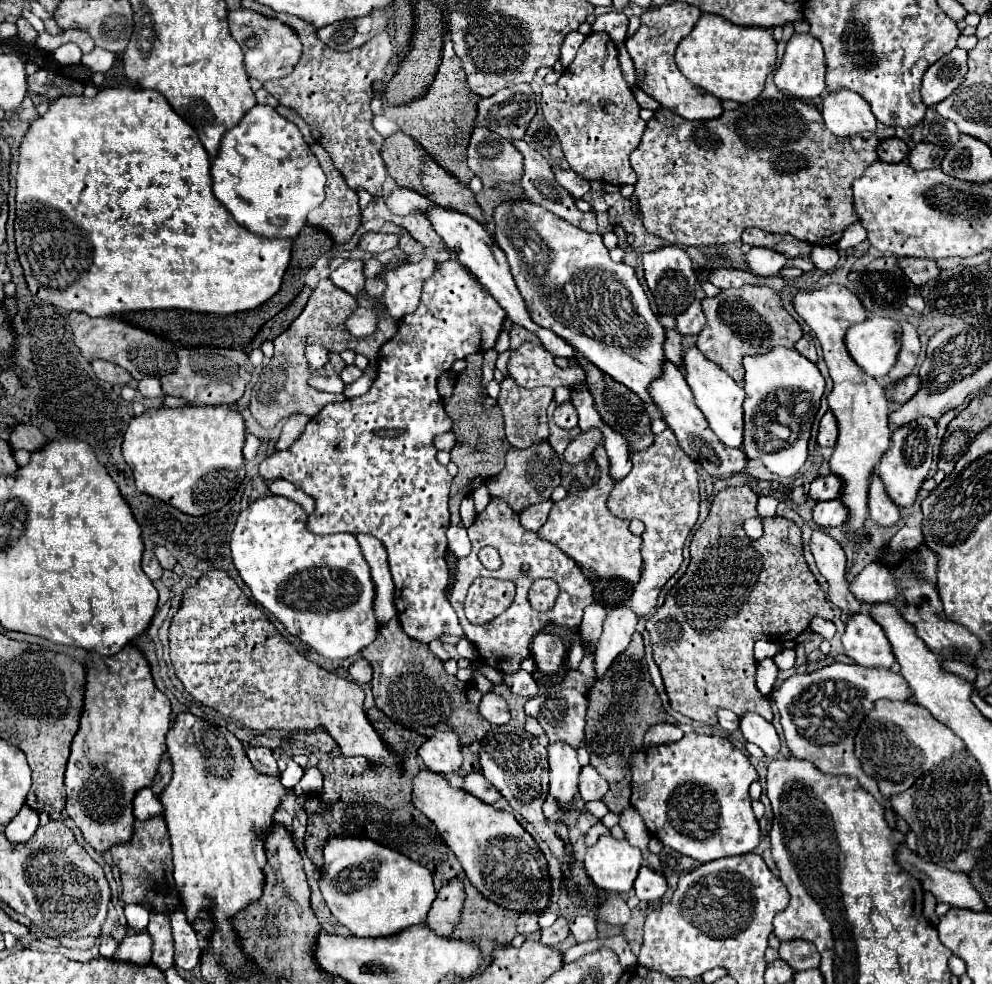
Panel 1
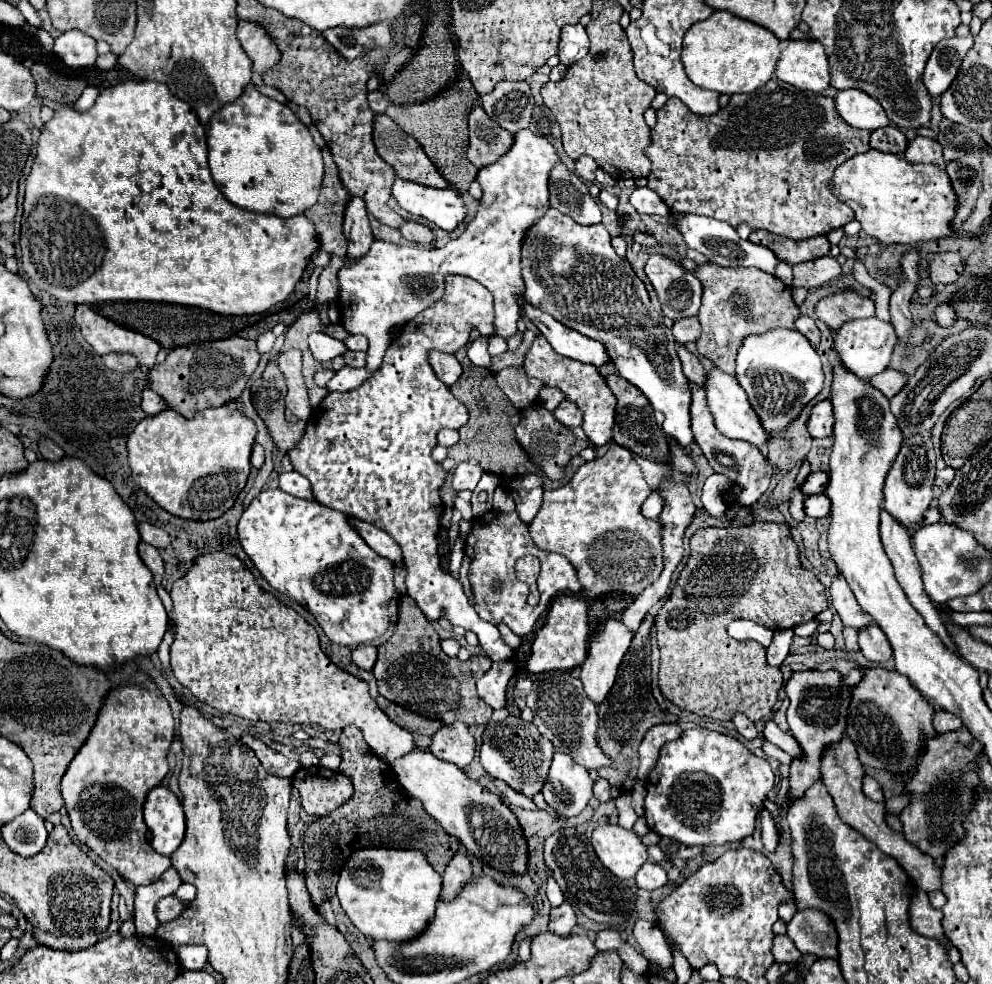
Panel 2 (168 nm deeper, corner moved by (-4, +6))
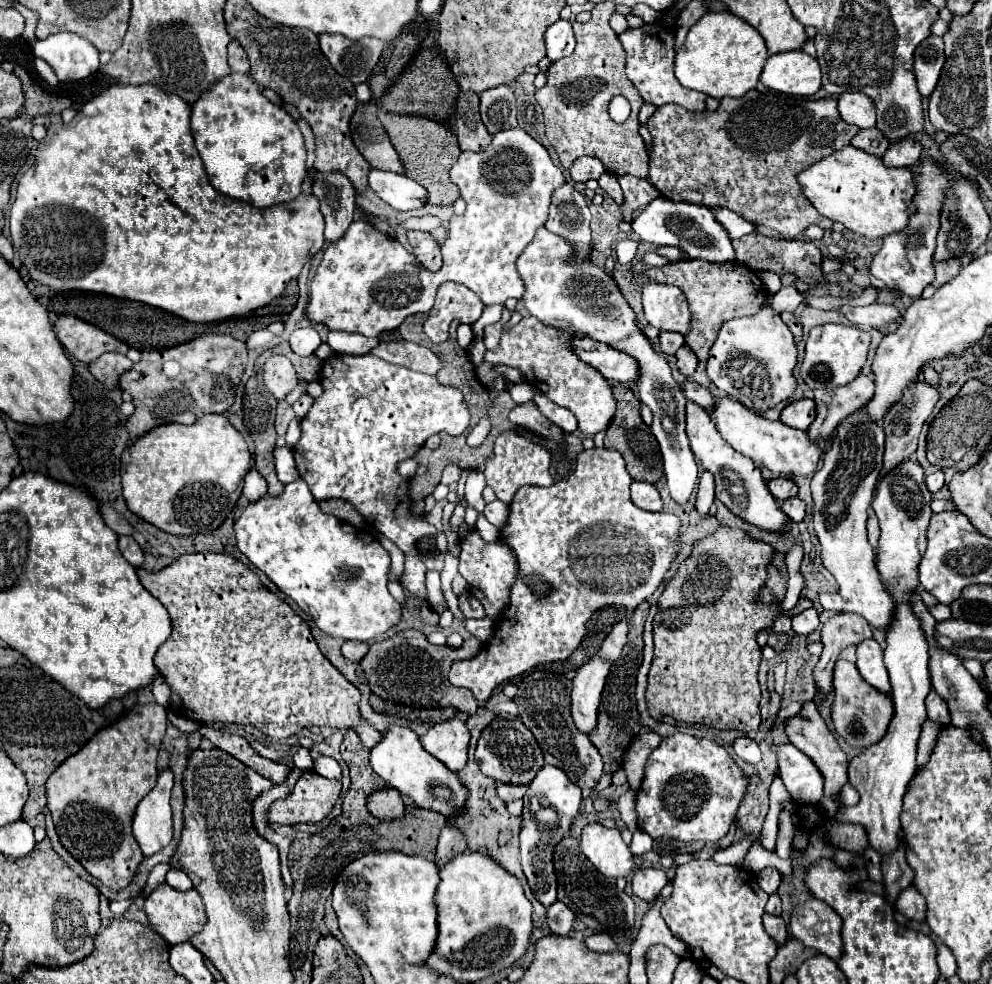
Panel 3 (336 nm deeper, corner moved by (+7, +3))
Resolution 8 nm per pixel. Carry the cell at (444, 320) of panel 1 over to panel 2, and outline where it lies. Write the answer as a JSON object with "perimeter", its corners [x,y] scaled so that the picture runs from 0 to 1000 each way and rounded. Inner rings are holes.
{"perimeter":[[[451,280],[449,299],[445,301],[445,305],[441,305],[434,313],[422,317],[418,325],[406,331],[402,343],[398,343],[390,354],[386,370],[376,384],[372,384],[362,396],[332,398],[326,404],[322,419],[318,415],[305,445],[291,457],[291,467],[295,476],[314,490],[318,508],[322,512],[346,520],[352,526],[362,526],[366,530],[378,533],[400,549],[406,559],[406,573],[410,577],[410,604],[420,612],[430,630],[451,628],[457,636],[467,636],[469,640],[479,642],[489,667],[493,667],[497,673],[509,673],[517,667],[517,661],[505,650],[505,644],[497,634],[481,626],[463,589],[459,589],[445,577],[441,543],[445,539],[443,526],[449,514],[443,498],[451,486],[451,478],[447,478],[447,474],[443,474],[434,465],[434,457],[441,453],[441,439],[445,435],[465,435],[473,427],[473,421],[471,415],[455,400],[455,396],[441,386],[432,370],[432,358],[443,356],[459,360],[461,356],[471,352],[477,333],[481,333],[485,341],[493,343],[499,339],[497,325],[497,301],[489,291],[469,280]]]}

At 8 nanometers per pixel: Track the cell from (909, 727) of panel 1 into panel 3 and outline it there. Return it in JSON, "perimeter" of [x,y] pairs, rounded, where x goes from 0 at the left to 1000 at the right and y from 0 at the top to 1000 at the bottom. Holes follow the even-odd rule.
{"perimeter":[[[845,670],[841,680],[841,716],[839,716],[839,731],[843,745],[863,763],[869,763],[871,759],[877,759],[879,755],[887,753],[893,747],[899,725],[901,718],[897,706],[879,702],[879,698],[871,694],[869,686],[863,682],[861,674]]]}

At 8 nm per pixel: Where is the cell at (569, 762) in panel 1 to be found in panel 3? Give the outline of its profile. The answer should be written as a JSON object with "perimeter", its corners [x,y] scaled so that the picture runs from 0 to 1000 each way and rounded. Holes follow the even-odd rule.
{"perimeter":[[[548,777],[544,786],[532,798],[528,808],[528,822],[526,822],[526,842],[524,842],[524,869],[526,869],[526,883],[532,893],[534,903],[538,905],[540,914],[554,922],[560,916],[560,887],[556,881],[556,865],[565,853],[575,845],[577,834],[581,832],[587,816],[585,800],[581,800],[569,784],[563,784],[556,777]]]}

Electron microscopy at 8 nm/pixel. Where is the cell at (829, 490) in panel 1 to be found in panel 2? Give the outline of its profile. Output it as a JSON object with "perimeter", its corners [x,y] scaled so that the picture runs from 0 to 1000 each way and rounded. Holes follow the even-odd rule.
{"perimeter":[[[818,480],[807,498],[811,502],[830,502],[834,498],[834,480]]]}

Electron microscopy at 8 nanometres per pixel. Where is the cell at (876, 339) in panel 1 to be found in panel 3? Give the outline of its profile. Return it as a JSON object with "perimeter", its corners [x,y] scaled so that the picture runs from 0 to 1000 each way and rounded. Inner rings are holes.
{"perimeter":[[[827,330],[821,332],[813,345],[813,357],[806,371],[806,385],[821,397],[821,395],[835,395],[847,393],[857,389],[865,383],[869,371],[873,369],[877,351],[877,338],[865,332],[851,332],[851,330]]]}

